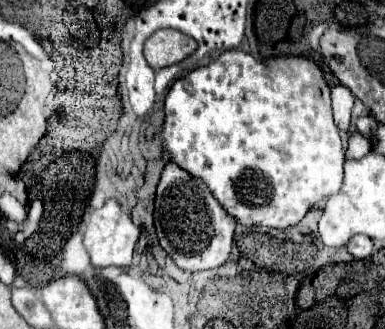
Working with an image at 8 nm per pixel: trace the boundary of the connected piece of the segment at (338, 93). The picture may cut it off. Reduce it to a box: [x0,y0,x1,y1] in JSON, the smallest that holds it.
[332,86,354,130]

